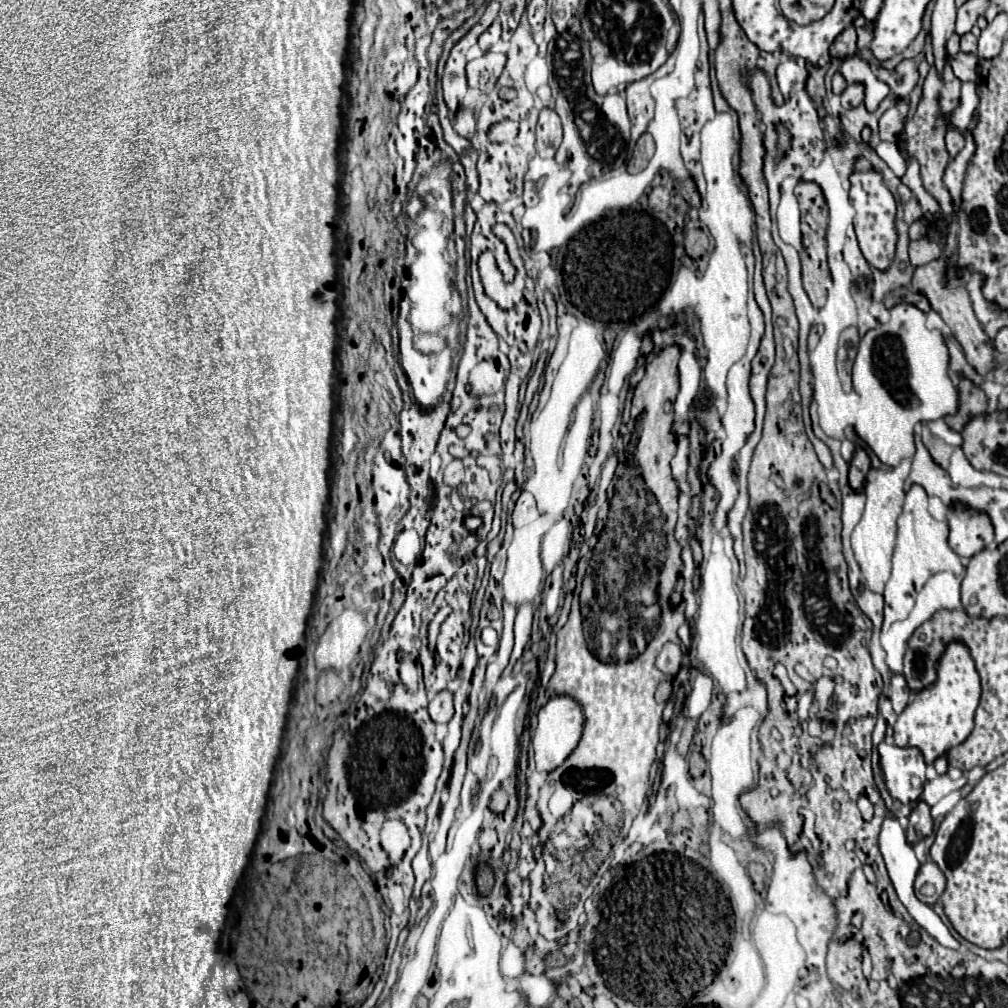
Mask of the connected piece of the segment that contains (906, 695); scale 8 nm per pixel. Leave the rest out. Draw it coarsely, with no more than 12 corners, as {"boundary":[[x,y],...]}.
{"boundary":[[892,676],[890,702],[896,714],[908,706],[904,676]]}

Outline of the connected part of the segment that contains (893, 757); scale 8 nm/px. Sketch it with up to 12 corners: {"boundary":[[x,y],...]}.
{"boundary":[[878,746],[886,788],[916,802],[927,780],[918,748]]}

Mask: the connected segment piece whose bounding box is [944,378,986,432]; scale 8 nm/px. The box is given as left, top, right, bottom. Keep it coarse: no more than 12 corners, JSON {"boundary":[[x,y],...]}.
{"boundary":[[960,380],[960,406],[946,424],[962,430],[986,414],[986,394]]}

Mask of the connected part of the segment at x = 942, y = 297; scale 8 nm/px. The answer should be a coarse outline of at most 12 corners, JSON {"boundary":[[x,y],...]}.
{"boundary":[[944,258],[916,268],[924,294],[978,374],[996,370],[962,278],[942,282]]}

